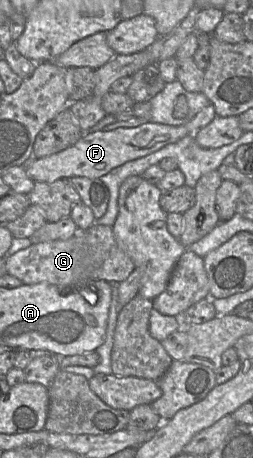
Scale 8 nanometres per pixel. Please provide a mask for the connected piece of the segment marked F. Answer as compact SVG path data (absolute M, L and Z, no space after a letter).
M212 104L204 107L189 122L172 126L160 123L146 122L137 127L117 128L115 130L100 130L84 132L82 137L72 146L42 158L33 158L25 166L26 173L34 182L54 182L72 177L87 177L100 179L112 169L126 162L154 153L162 147L178 142L185 136L195 134L217 117Z

